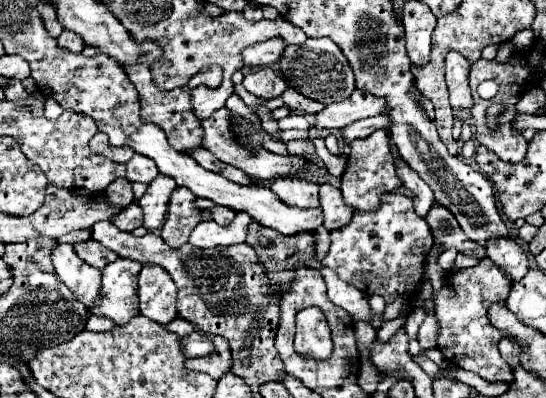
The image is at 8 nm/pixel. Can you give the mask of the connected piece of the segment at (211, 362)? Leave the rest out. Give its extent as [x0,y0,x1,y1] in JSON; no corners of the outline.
[186,335,232,381]

